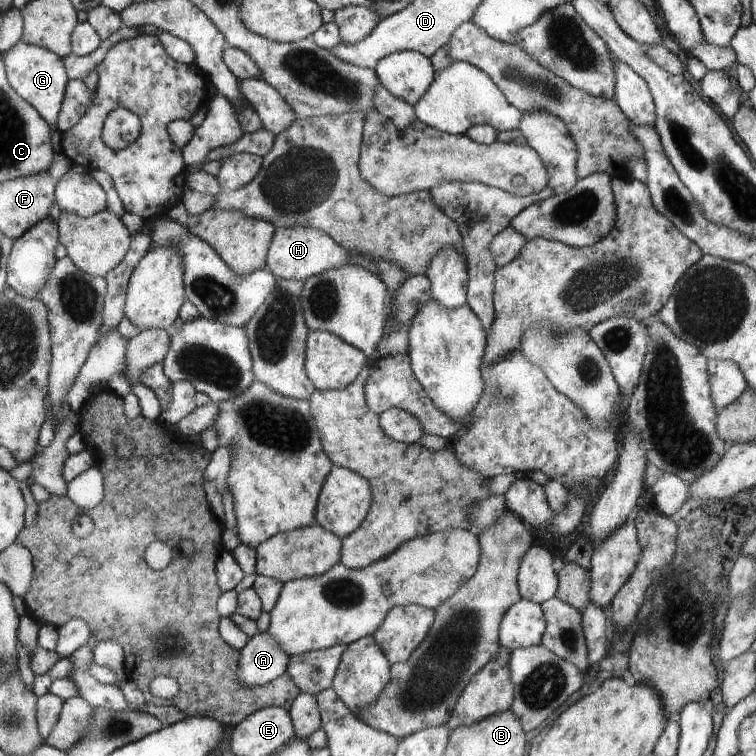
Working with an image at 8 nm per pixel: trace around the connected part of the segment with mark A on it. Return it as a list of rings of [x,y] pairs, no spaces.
[[[269,631],[250,637],[241,652],[239,674],[246,685],[268,685],[288,672],[291,656]]]

